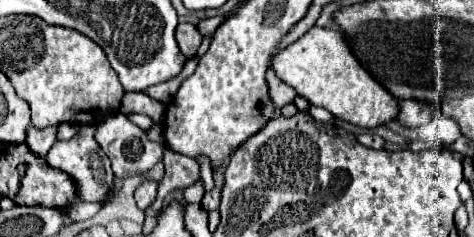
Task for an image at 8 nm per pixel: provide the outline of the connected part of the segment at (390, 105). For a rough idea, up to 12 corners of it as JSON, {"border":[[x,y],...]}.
{"border":[[337,28],[273,56],[277,76],[349,124],[395,120],[399,100]]}

